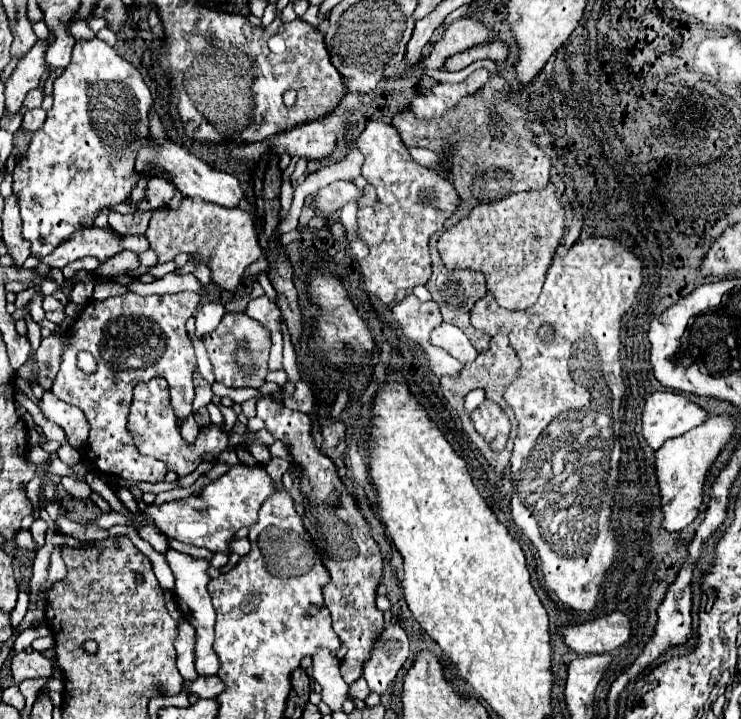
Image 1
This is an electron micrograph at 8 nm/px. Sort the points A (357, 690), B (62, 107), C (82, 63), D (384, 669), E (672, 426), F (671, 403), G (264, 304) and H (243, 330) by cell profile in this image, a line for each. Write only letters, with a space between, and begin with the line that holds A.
A
B C
D
E F
G
H

